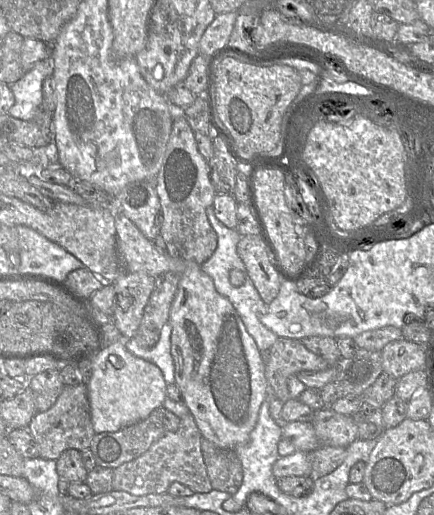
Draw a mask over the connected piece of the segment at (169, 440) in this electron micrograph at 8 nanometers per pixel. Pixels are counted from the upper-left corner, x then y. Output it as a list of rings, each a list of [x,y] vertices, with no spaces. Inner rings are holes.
[[[187,413],[180,418],[177,431],[165,431],[142,455],[113,469],[112,491],[124,491],[135,496],[165,494],[173,482],[189,487],[194,493],[212,491],[201,450],[202,438],[194,416]]]

